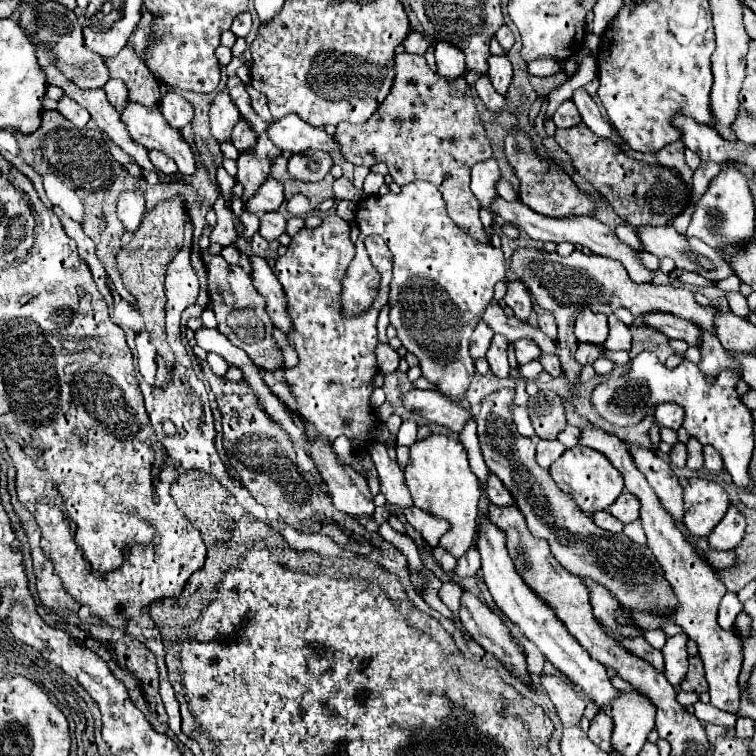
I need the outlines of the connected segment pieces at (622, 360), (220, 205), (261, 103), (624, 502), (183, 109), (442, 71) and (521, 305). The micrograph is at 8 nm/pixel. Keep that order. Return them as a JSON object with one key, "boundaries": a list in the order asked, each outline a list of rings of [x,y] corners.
{"boundaries":[[[[602,350],[600,354],[602,358],[608,358],[610,362],[614,362],[616,366],[626,366],[630,362],[630,352],[628,350],[620,350],[620,352],[612,352],[612,350]]],[[[222,196],[214,202],[214,212],[216,212],[216,226],[212,228],[210,242],[222,244],[222,246],[230,246],[238,236],[234,234],[232,212],[226,210],[226,204],[224,204],[224,198]]],[[[248,88],[248,94],[250,94],[250,100],[252,100],[252,108],[254,108],[254,112],[266,122],[266,126],[270,126],[274,118],[272,118],[272,114],[270,114],[270,110],[268,110],[266,96],[264,96],[262,92],[254,90],[254,88]]],[[[624,490],[618,500],[610,506],[610,514],[614,518],[618,518],[622,524],[630,524],[634,520],[638,520],[638,510],[640,510],[640,502],[634,494],[630,494],[628,490]]],[[[174,92],[164,94],[160,98],[160,106],[158,108],[160,108],[162,116],[166,118],[168,126],[174,126],[178,130],[192,120],[192,106],[180,94],[174,94]]],[[[438,42],[434,56],[436,56],[438,74],[440,74],[444,80],[454,82],[456,78],[460,78],[460,76],[464,74],[466,68],[464,68],[464,54],[462,54],[462,50]]],[[[508,282],[504,302],[516,312],[520,320],[528,320],[530,310],[532,310],[532,298],[522,282]]]]}

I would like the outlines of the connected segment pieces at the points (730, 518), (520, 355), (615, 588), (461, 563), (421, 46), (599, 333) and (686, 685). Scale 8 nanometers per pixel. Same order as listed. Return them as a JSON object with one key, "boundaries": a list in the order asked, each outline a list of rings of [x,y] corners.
{"boundaries":[[[[730,506],[726,516],[720,520],[720,524],[708,536],[708,544],[714,550],[732,550],[734,546],[740,544],[740,540],[744,536],[744,528],[746,528],[746,520],[744,520],[742,512],[736,506]]],[[[516,340],[514,342],[514,354],[518,364],[526,364],[530,360],[536,360],[540,356],[540,348],[534,340]]],[[[498,390],[482,400],[476,416],[478,440],[488,470],[510,490],[516,506],[526,516],[530,532],[548,540],[552,554],[568,572],[592,578],[606,586],[626,608],[654,612],[662,606],[662,610],[674,612],[674,592],[670,590],[664,570],[658,566],[654,554],[650,554],[646,546],[630,542],[624,534],[610,534],[600,526],[594,526],[592,518],[578,510],[568,494],[562,494],[562,490],[552,482],[548,470],[536,464],[536,442],[518,434],[512,418],[512,404],[514,390]]],[[[470,548],[470,554],[466,554],[466,558],[462,558],[462,560],[458,560],[454,572],[458,578],[468,578],[468,576],[474,576],[478,570],[480,570],[480,554],[476,548]]],[[[408,32],[406,40],[402,42],[404,50],[410,52],[410,54],[424,54],[426,48],[428,48],[428,44],[430,44],[430,40],[424,38],[424,36],[418,34],[418,32]]],[[[582,310],[574,324],[574,334],[578,342],[588,342],[594,346],[604,346],[608,338],[608,322],[604,314],[594,314],[592,310]]],[[[690,656],[688,674],[686,674],[684,680],[680,682],[680,690],[682,690],[682,692],[696,692],[696,694],[702,694],[702,692],[708,690],[706,678],[704,678],[702,660],[700,660],[698,656]]]]}

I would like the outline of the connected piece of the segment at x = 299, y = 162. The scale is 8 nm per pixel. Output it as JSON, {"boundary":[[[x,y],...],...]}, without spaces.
{"boundary":[[[310,150],[306,154],[294,154],[288,160],[288,174],[302,182],[320,182],[332,168],[332,158],[328,152]]]}

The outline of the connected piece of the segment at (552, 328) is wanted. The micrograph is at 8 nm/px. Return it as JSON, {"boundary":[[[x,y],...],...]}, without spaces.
{"boundary":[[[544,314],[544,316],[540,316],[540,318],[538,318],[538,324],[540,324],[540,330],[542,330],[548,338],[558,340],[558,326],[556,326],[552,314]]]}

